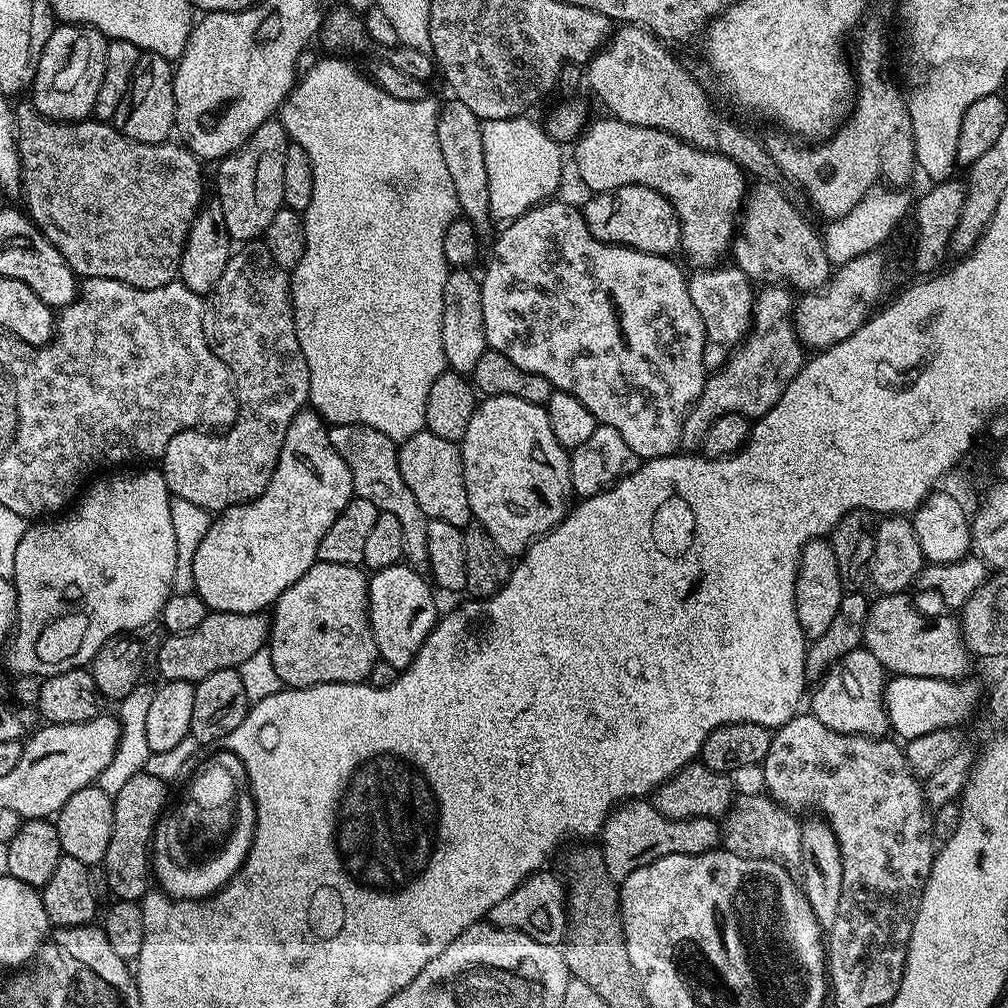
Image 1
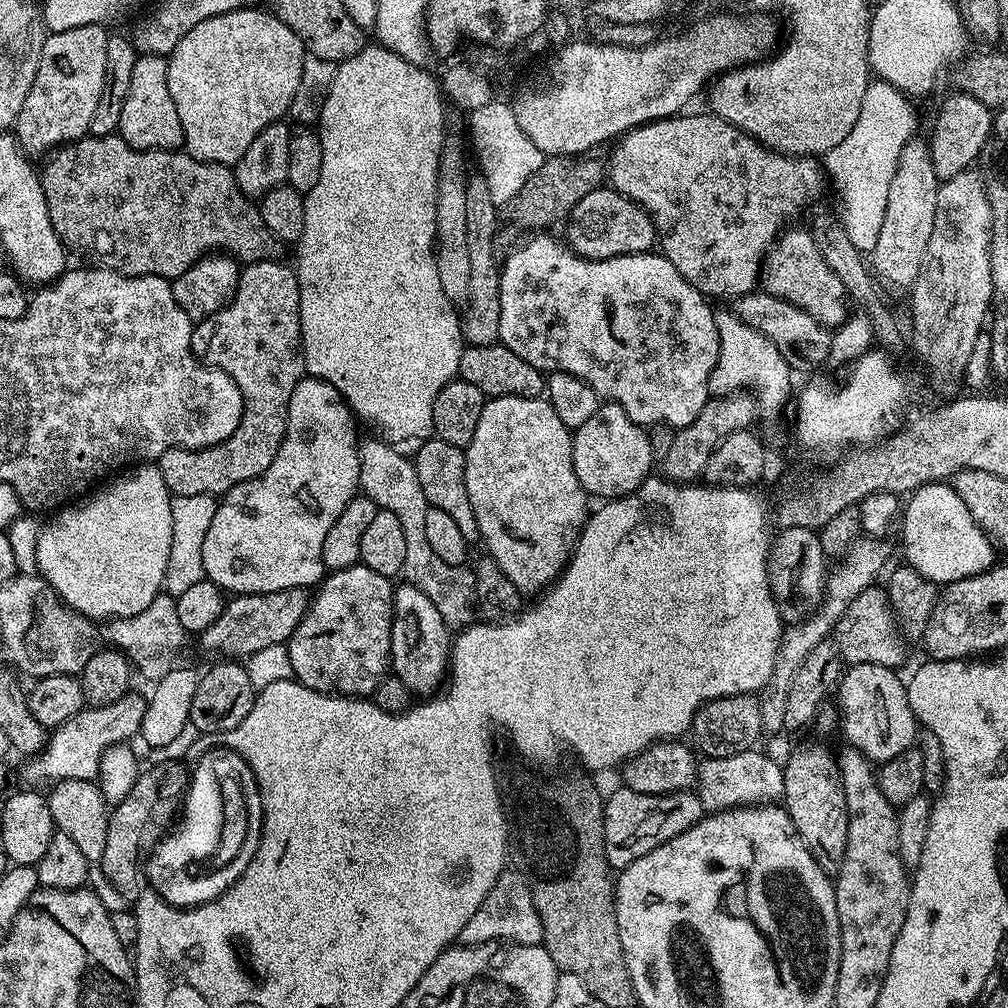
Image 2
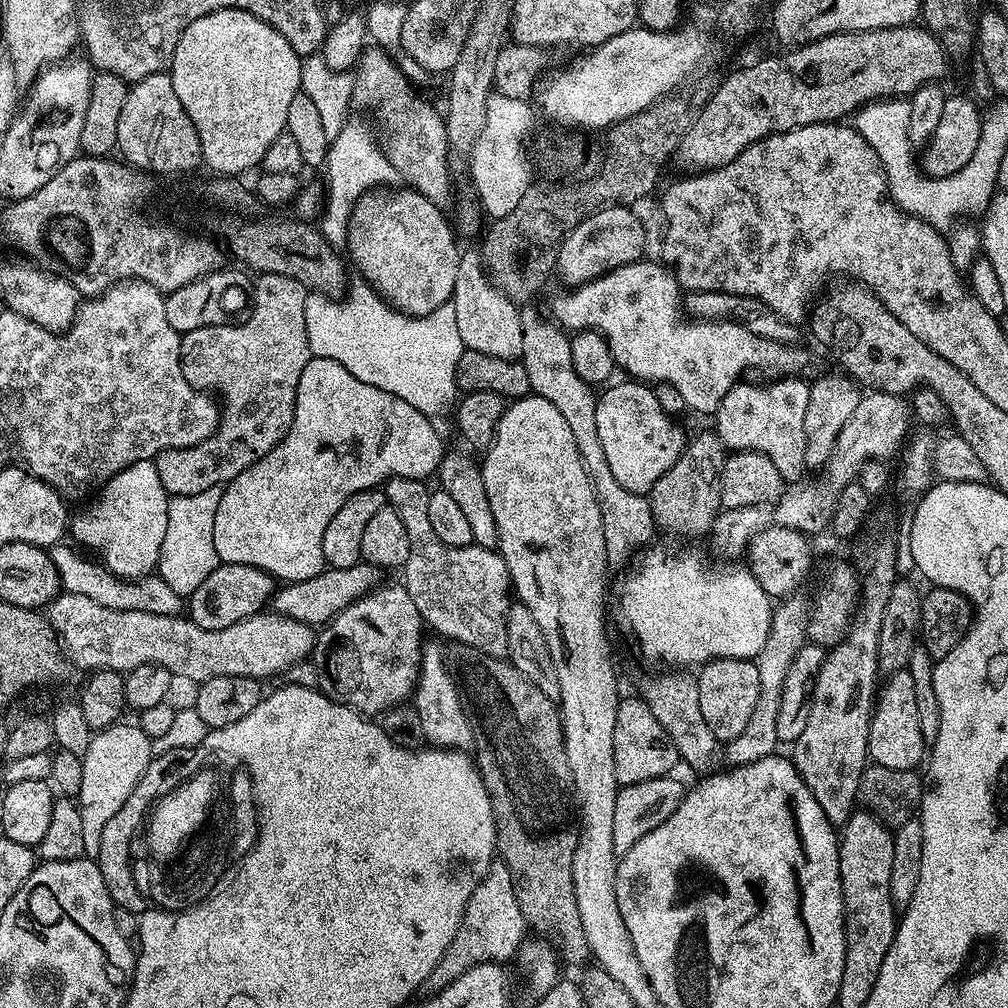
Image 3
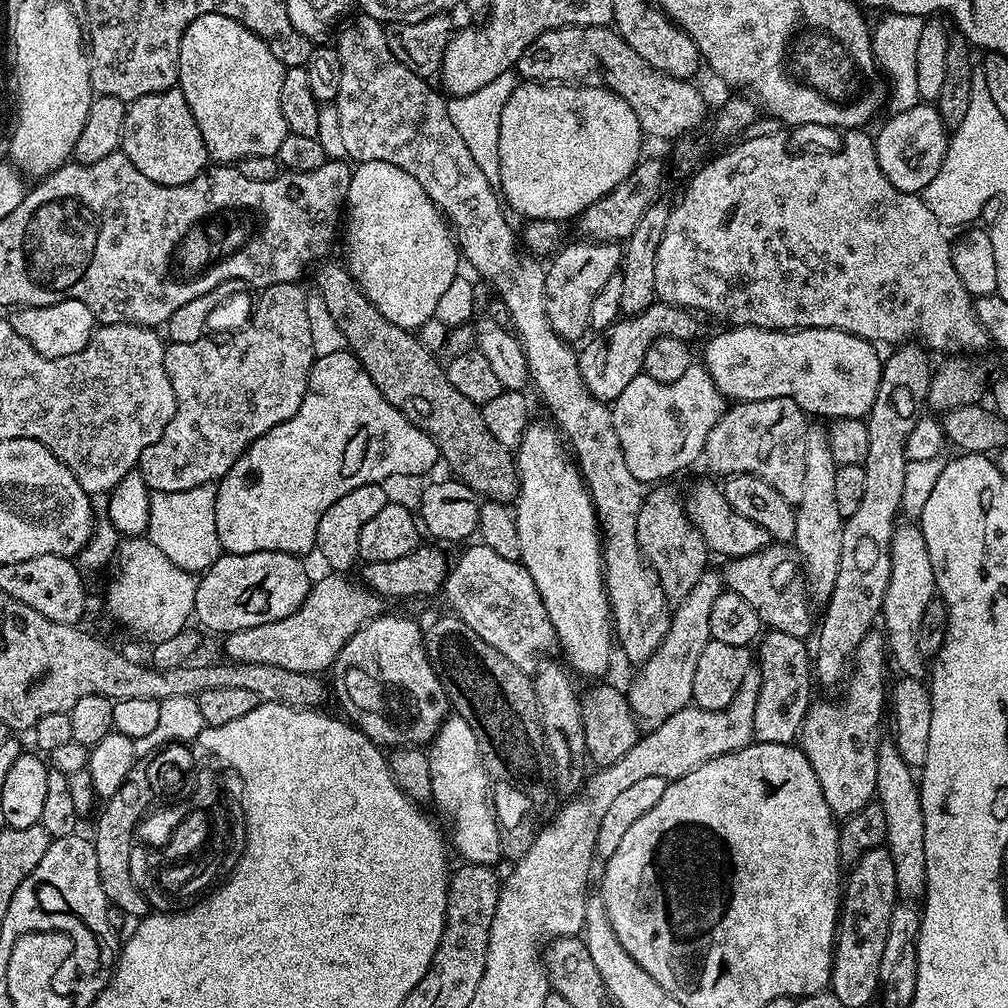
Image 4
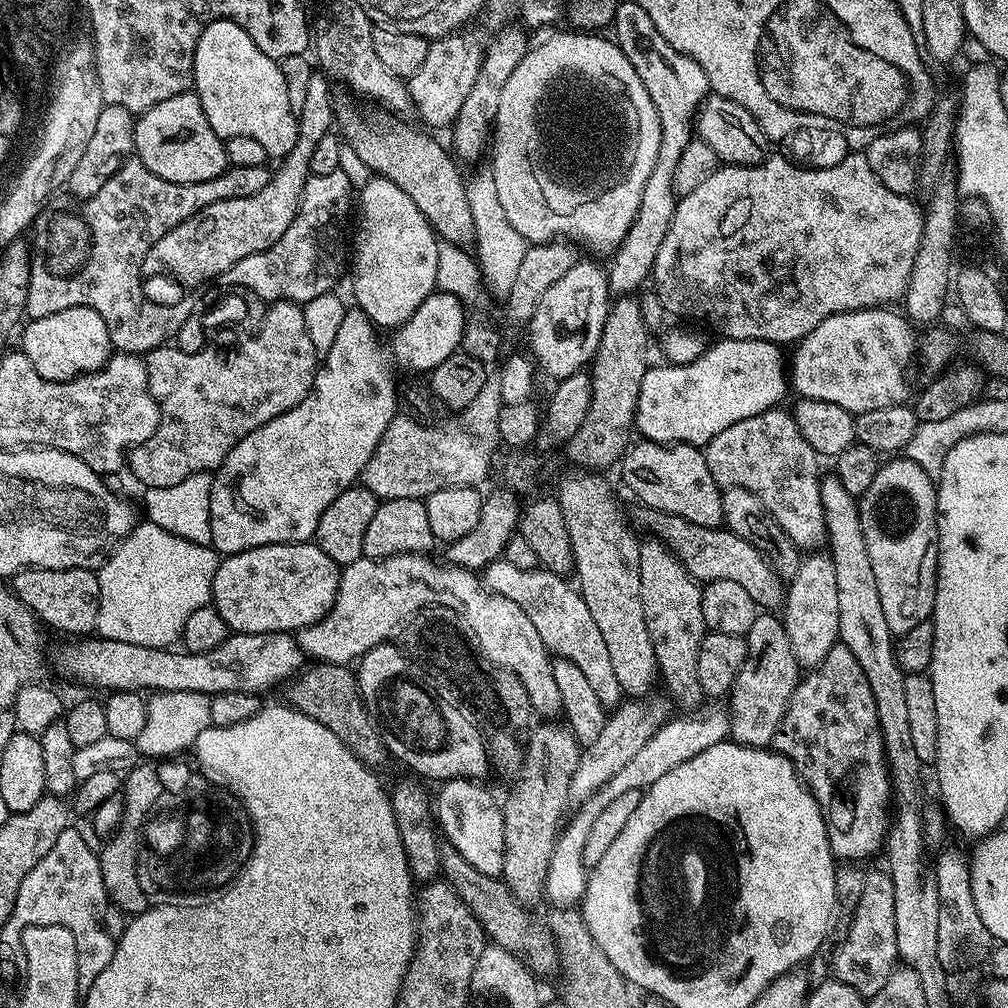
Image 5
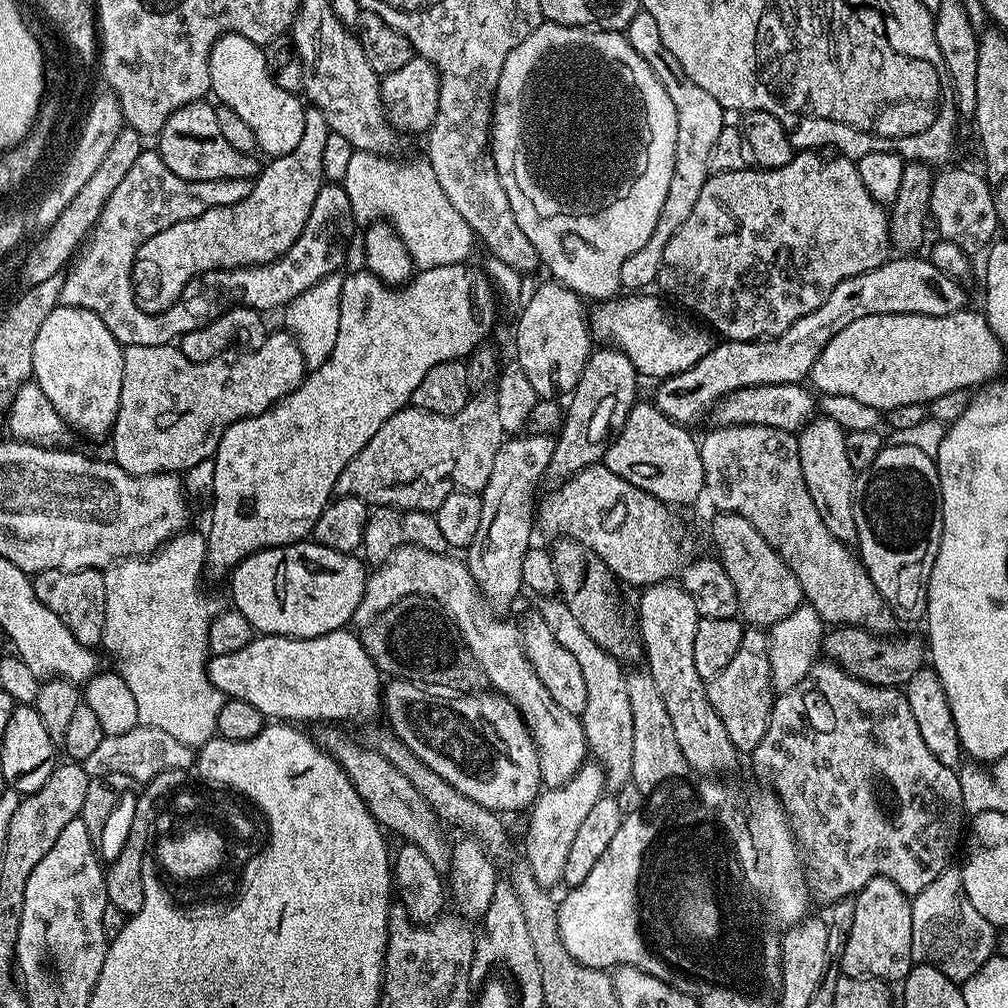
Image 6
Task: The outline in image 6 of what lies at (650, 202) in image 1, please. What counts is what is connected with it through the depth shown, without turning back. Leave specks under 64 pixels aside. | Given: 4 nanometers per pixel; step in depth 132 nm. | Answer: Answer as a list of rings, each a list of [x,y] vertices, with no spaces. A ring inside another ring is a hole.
[[[547,282],[536,288],[532,297],[527,297],[516,324],[515,363],[530,378],[537,397],[567,397],[578,386],[582,370],[594,351],[594,336],[590,324],[584,321],[585,301],[565,284]]]

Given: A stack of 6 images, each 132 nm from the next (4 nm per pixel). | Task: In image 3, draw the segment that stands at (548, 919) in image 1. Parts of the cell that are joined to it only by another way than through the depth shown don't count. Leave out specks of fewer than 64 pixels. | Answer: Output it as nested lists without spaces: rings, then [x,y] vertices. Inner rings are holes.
[[[493,859],[490,870],[478,882],[478,886],[470,894],[470,902],[466,902],[464,917],[460,923],[458,934],[448,948],[448,953],[434,966],[434,970],[426,978],[423,991],[431,994],[440,992],[454,978],[458,978],[467,968],[475,964],[504,964],[515,957],[525,943],[526,921],[522,914],[522,906],[518,906],[518,898],[514,898],[514,880],[510,878],[510,870],[503,860]]]

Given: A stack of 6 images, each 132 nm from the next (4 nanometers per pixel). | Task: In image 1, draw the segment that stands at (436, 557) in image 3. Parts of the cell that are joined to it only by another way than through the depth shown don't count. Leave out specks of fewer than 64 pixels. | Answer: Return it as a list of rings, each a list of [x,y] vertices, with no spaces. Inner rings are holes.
[[[333,424],[328,429],[330,446],[350,466],[352,491],[357,496],[366,498],[366,502],[374,502],[380,512],[394,514],[398,522],[402,522],[402,542],[404,543],[404,560],[417,570],[428,567],[428,551],[426,550],[426,530],[428,520],[422,510],[414,502],[414,494],[410,494],[410,486],[406,486],[406,478],[402,478],[402,470],[398,470],[397,441],[386,438],[382,430],[374,430],[374,426],[361,424]]]

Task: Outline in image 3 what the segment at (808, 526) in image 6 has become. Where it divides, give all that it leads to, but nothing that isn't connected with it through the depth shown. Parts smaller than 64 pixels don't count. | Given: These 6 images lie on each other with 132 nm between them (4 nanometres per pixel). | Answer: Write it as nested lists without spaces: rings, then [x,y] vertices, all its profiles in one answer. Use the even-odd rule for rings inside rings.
[[[776,378],[771,382],[764,382],[768,384],[738,383],[728,391],[726,398],[722,398],[722,402],[714,413],[714,419],[716,419],[716,425],[714,425],[716,437],[724,443],[725,449],[727,449],[729,453],[757,452],[758,454],[766,454],[766,458],[770,458],[770,462],[774,462],[774,467],[778,470],[778,474],[782,474],[782,478],[786,482],[795,482],[801,479],[806,472],[806,402],[808,401],[808,389],[810,384],[807,379],[805,381],[800,379],[804,378]]]

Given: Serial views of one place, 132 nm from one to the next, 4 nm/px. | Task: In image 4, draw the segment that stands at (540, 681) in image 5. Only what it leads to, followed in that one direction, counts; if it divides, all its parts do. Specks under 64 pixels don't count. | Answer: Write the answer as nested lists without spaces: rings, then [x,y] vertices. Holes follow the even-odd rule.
[[[344,574],[327,575],[313,583],[308,597],[294,614],[278,618],[278,622],[262,622],[262,626],[227,633],[227,659],[234,664],[266,663],[287,670],[327,673],[353,634],[385,611],[385,601],[355,579],[348,580],[352,578]]]

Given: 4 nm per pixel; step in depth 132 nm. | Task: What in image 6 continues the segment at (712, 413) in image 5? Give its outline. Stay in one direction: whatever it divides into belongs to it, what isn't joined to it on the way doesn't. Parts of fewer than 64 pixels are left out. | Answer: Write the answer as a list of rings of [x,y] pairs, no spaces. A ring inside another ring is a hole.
[[[904,254],[899,258],[889,258],[882,266],[874,270],[866,270],[854,278],[846,278],[830,290],[830,298],[818,306],[818,310],[810,310],[810,314],[802,314],[790,330],[786,330],[780,336],[773,336],[763,340],[728,340],[720,342],[717,346],[709,347],[706,358],[702,358],[694,366],[684,368],[682,374],[665,376],[659,381],[656,388],[654,403],[656,409],[662,414],[666,414],[677,424],[692,426],[695,420],[705,419],[706,413],[718,403],[723,396],[730,394],[739,388],[746,386],[762,386],[763,384],[799,384],[807,381],[812,374],[814,362],[818,362],[818,354],[826,350],[826,342],[838,334],[838,330],[846,330],[850,322],[858,322],[858,318],[867,316],[881,316],[882,314],[930,314],[931,316],[941,316],[951,312],[959,312],[965,307],[964,304],[964,284],[958,280],[952,280],[946,274],[934,266],[931,259],[924,258],[916,254]]]

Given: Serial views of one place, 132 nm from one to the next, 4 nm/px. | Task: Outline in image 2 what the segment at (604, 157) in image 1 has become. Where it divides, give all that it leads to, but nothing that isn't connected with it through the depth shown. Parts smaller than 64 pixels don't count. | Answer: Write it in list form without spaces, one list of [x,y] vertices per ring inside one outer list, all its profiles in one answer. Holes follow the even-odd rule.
[[[677,114],[669,116],[666,120],[654,120],[625,132],[615,145],[617,148],[612,152],[612,161],[607,161],[606,176],[611,187],[648,211],[652,225],[656,227],[658,233],[659,251],[675,266],[678,274],[682,274],[682,278],[686,278],[686,282],[690,282],[708,298],[713,298],[712,296],[739,298],[745,296],[747,292],[757,291],[762,280],[762,269],[765,267],[770,246],[777,243],[778,233],[785,227],[784,216],[794,215],[799,204],[808,204],[811,200],[819,198],[820,191],[824,188],[824,180],[826,181],[826,172],[819,159],[811,156],[786,156],[783,152],[773,152],[772,149],[758,143],[753,136],[747,136],[742,129],[735,128],[730,122],[726,122],[718,115],[688,115]]]

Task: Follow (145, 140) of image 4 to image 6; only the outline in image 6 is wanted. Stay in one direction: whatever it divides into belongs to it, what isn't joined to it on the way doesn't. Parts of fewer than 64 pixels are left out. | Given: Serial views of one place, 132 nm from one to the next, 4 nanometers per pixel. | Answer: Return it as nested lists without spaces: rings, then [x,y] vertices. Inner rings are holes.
[[[204,100],[174,110],[174,114],[170,114],[170,118],[166,118],[166,126],[162,126],[158,143],[160,143],[158,151],[162,162],[166,162],[166,166],[170,166],[170,170],[174,170],[174,174],[178,174],[178,178],[187,180],[252,180],[259,176],[262,167],[261,161],[256,161],[257,157],[253,153],[234,150],[234,146],[230,146],[230,142],[226,142],[226,138],[222,138],[222,130],[216,128],[216,108],[213,105],[208,105],[208,102]]]

